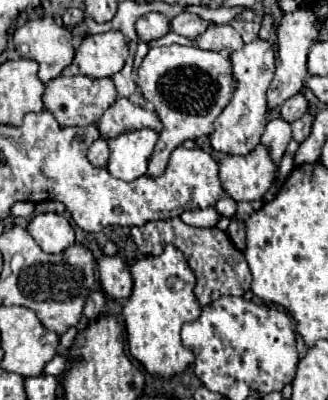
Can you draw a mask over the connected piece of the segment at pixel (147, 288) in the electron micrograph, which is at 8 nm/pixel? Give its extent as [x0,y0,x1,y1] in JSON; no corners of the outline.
[122,245,202,377]

